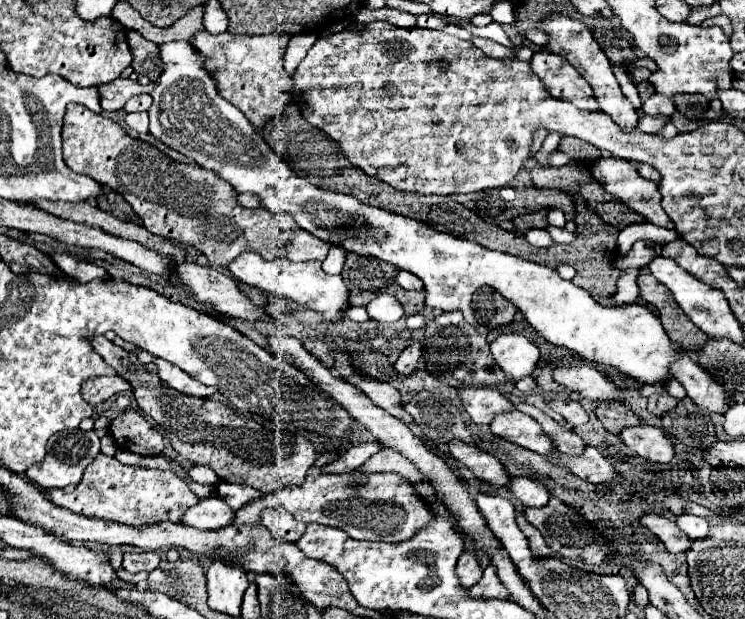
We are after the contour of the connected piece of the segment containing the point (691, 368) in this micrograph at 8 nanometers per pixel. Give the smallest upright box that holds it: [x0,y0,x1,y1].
[669,352,729,414]

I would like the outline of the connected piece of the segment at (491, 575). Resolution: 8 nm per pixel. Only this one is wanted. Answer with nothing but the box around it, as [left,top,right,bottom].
[469,568,509,600]

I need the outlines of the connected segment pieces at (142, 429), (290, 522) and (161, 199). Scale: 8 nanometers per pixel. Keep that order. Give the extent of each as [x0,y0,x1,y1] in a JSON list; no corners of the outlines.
[[109,408,163,456],[261,508,305,540],[63,104,327,266]]

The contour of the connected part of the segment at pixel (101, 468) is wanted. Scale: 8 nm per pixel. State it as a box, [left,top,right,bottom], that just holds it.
[49,454,197,526]

